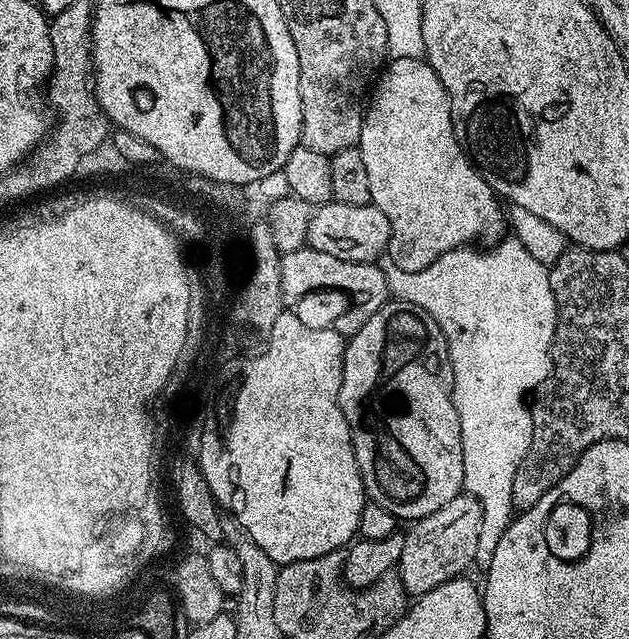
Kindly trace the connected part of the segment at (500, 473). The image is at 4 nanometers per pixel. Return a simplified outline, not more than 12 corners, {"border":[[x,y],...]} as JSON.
{"border":[[510,205],[518,239],[461,246],[390,295],[447,340],[463,490],[488,568],[515,514],[553,369],[563,232]]}

